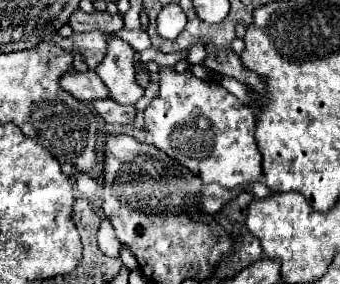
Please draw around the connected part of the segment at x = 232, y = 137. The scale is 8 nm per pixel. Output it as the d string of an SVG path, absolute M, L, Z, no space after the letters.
M161 67L159 71L159 97L149 103L145 109L145 131L151 135L151 143L165 151L171 159L177 159L203 183L219 183L225 189L247 187L263 177L261 171L261 153L255 143L255 115L249 105L231 95L217 81L207 81L195 77L191 71L177 73L173 67Z

